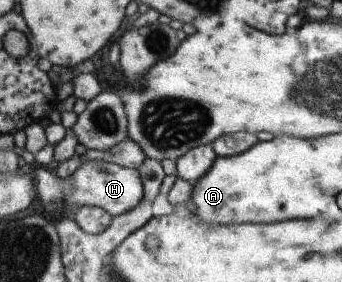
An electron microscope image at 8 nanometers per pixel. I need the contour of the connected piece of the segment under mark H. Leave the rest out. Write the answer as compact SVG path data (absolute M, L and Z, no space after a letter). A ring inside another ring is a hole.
M104 161L82 163L66 178L58 178L53 167L34 164L31 171L36 181L39 204L43 209L56 210L56 216L71 216L79 206L100 207L111 217L133 209L143 199L143 186L137 169L127 169Z

